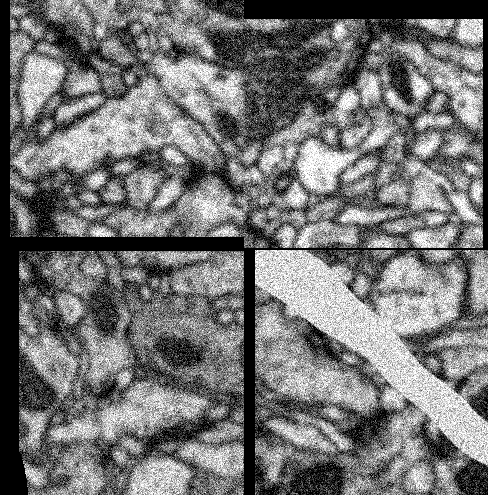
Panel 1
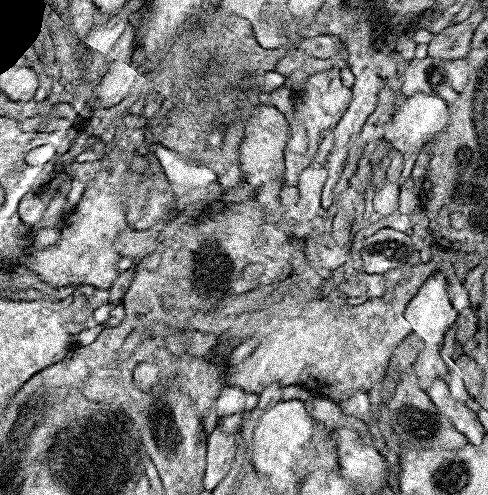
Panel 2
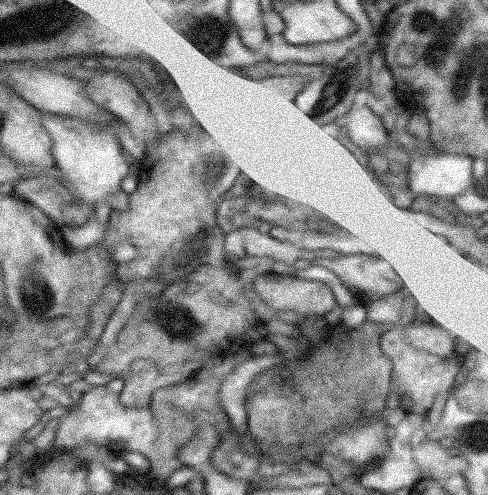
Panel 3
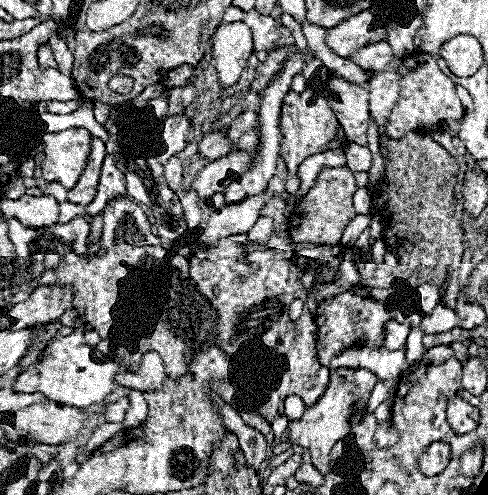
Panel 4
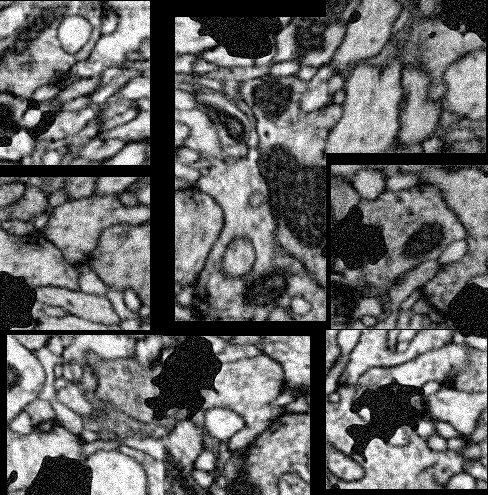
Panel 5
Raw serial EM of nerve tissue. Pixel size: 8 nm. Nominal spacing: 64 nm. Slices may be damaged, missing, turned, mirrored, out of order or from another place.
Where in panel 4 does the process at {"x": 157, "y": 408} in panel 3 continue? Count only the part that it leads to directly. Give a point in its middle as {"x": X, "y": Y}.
{"x": 391, "y": 366}

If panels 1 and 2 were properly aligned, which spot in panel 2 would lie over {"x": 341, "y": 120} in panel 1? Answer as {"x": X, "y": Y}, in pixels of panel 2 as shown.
{"x": 438, "y": 165}

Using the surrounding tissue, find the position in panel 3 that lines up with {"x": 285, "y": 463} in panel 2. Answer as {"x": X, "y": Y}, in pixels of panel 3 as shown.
{"x": 68, "y": 134}

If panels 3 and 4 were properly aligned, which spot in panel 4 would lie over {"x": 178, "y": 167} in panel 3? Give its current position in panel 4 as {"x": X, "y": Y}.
{"x": 79, "y": 277}

